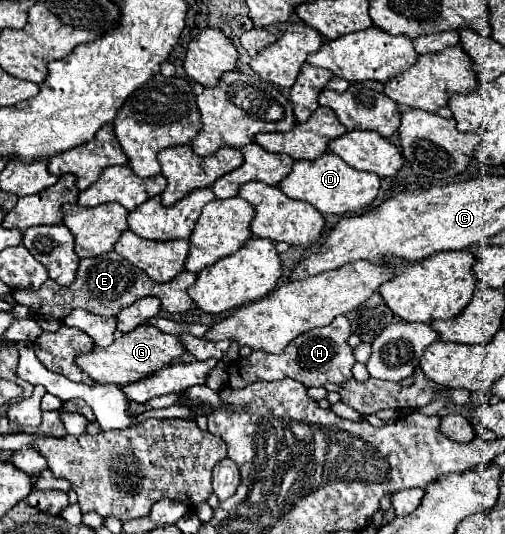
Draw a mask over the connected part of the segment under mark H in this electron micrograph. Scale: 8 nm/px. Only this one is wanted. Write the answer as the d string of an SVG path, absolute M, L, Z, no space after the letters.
M346 316L334 318L330 326L322 326L310 332L300 334L294 342L286 346L280 354L266 354L262 350L252 352L248 358L238 358L238 362L228 366L228 384L232 388L246 388L248 384L254 384L258 380L274 382L282 378L294 378L308 386L326 386L326 384L342 384L352 378L352 366L354 366L354 352L348 346L348 336L352 334L350 322Z

